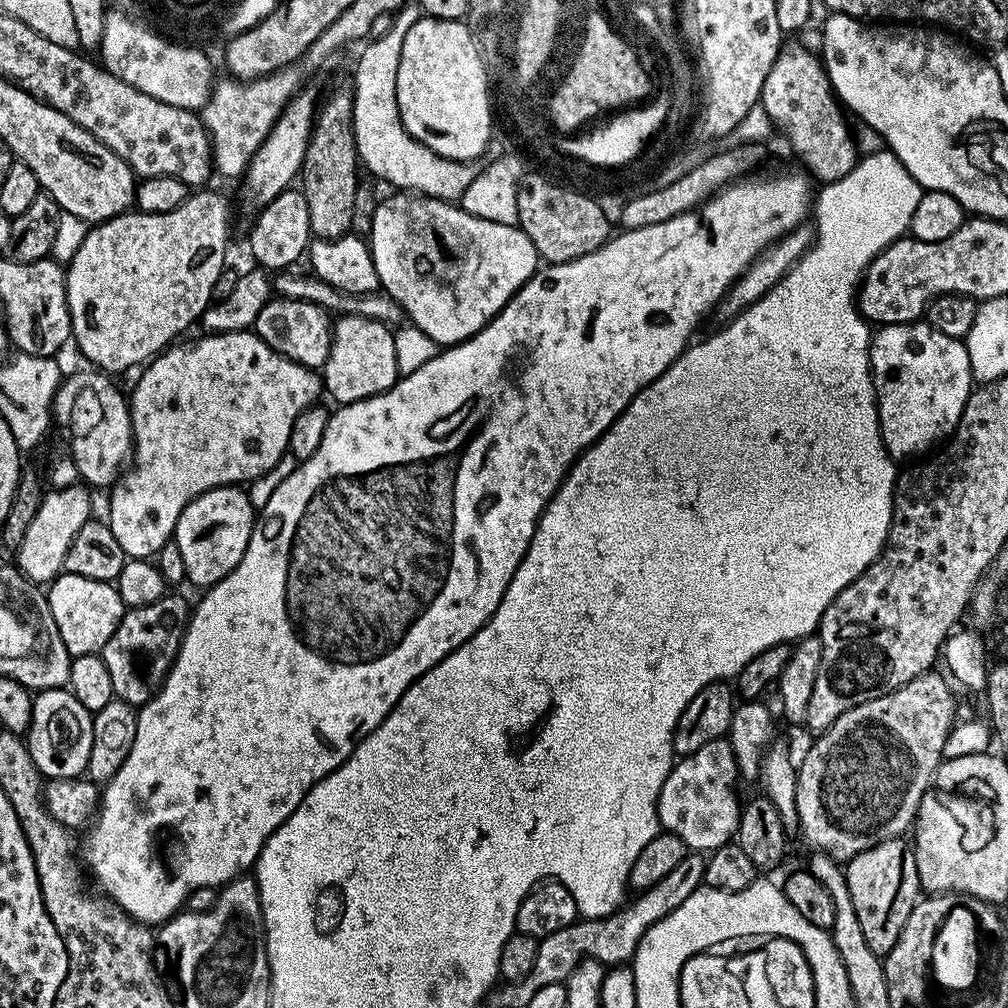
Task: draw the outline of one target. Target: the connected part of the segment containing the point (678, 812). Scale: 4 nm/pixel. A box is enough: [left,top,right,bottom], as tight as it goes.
[656,739,742,854]

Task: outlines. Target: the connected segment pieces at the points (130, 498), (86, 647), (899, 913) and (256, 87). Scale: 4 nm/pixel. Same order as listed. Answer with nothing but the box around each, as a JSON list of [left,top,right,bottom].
[[106,331,322,560],[46,572,126,657],[843,839,922,958],[202,66,304,178]]

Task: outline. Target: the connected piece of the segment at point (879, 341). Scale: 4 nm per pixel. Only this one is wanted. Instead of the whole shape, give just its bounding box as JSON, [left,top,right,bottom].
[868,322,974,462]

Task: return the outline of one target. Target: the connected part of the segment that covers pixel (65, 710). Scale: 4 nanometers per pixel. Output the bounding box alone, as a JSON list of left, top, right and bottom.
[26,687,93,779]

